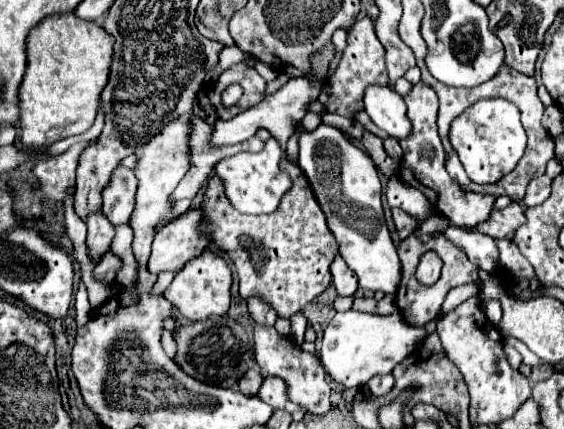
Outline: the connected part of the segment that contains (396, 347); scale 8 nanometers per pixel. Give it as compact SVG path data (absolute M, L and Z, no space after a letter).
M360 311L336 313L322 337L320 363L326 373L344 387L362 387L376 373L390 373L404 357L408 357L416 345L426 337L424 327L412 327L402 321L402 315L394 311L392 315L372 315Z

